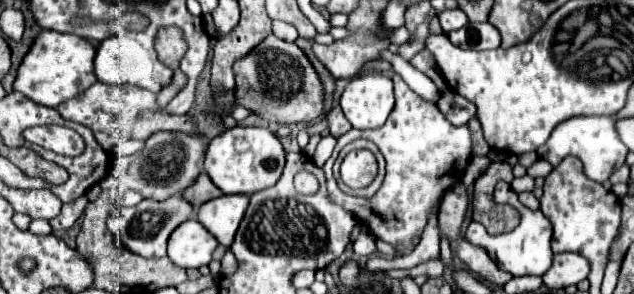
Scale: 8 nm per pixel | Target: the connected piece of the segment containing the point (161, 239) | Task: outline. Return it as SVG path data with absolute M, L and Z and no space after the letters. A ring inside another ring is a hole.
M174 195L174 199L168 199L166 203L150 203L150 201L140 201L134 207L128 209L114 209L106 225L110 233L114 235L114 245L122 247L134 255L140 255L144 259L160 259L166 255L166 241L170 233L184 221L194 217L194 209L190 203L182 199L182 195Z

